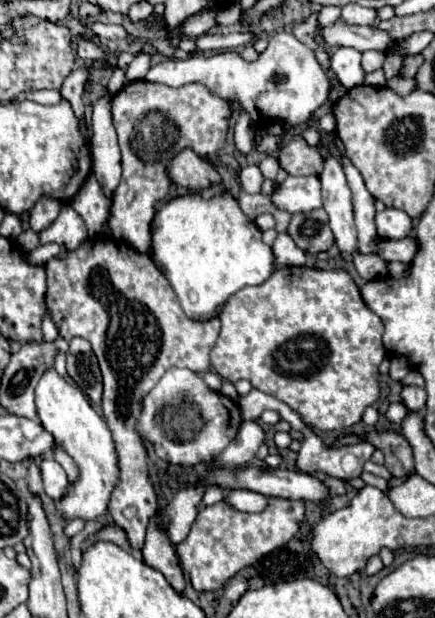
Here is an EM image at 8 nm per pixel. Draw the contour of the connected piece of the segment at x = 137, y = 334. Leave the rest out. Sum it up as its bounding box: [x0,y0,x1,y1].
[45,240,219,550]

